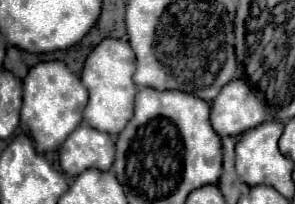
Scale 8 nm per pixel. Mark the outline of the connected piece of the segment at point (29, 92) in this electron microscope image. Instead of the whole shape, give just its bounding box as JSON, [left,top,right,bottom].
[20,61,86,153]

